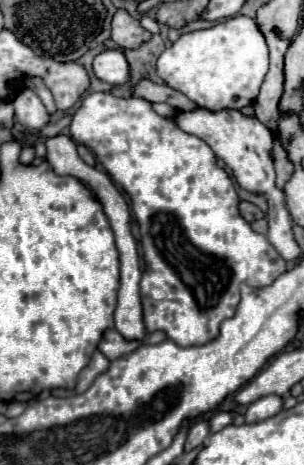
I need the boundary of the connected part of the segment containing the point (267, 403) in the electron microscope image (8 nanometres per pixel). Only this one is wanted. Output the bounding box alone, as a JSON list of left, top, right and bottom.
[244,395,282,423]

